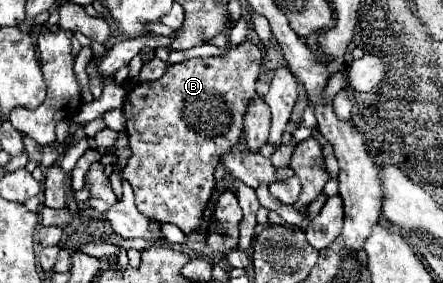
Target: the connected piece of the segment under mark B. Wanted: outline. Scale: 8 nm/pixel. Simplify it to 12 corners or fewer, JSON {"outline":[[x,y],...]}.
{"outline":[[243,41],[127,95],[143,215],[201,229],[261,71]]}

